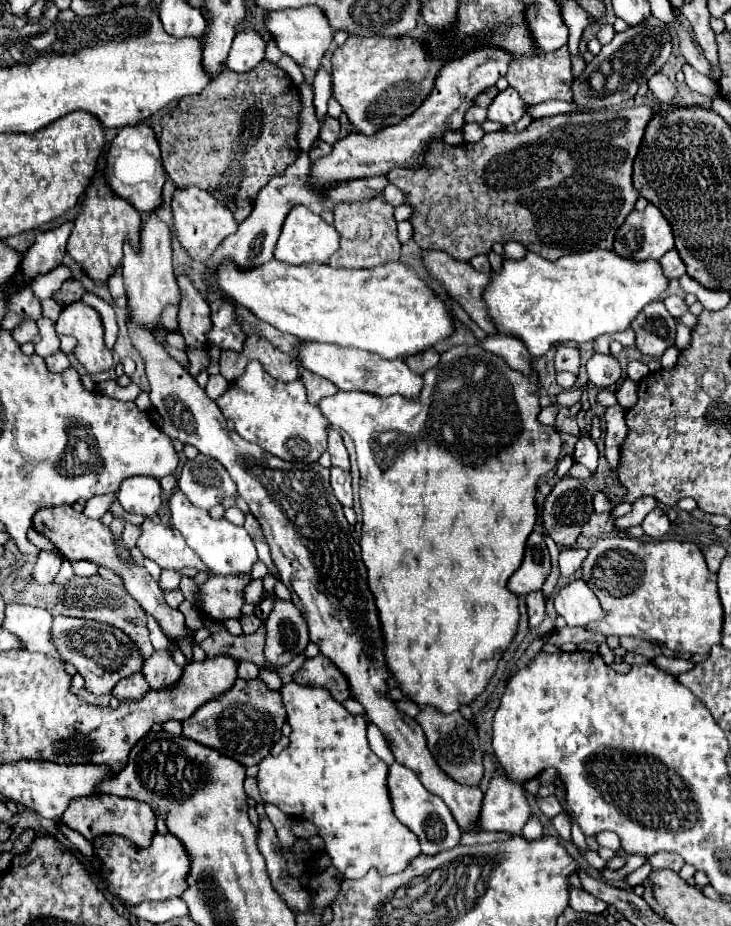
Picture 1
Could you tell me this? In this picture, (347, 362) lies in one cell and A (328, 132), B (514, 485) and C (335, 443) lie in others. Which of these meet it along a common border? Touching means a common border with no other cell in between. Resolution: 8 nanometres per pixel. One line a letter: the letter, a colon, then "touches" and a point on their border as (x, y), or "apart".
A: apart
B: touches (388, 395)
C: apart

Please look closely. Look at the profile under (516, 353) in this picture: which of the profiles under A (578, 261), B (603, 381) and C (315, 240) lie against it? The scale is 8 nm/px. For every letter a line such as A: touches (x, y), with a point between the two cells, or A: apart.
A: touches (521, 341)
B: apart
C: apart

